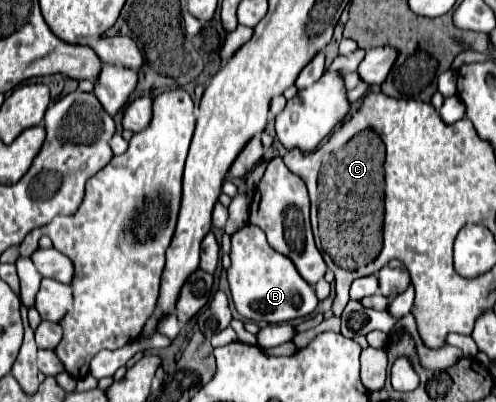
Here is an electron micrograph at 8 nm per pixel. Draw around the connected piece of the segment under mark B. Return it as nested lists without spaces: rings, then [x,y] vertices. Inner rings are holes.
[[[246,225],[232,235],[232,267],[228,269],[228,283],[236,311],[256,323],[284,323],[298,317],[310,315],[318,297],[314,289],[296,273],[294,263],[270,249],[262,229]]]

